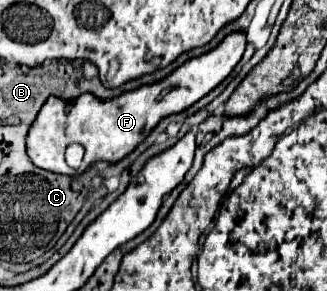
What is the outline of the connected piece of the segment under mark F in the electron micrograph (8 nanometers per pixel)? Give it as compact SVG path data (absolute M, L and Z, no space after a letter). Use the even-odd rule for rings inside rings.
M238 30L238 32L230 32L214 50L186 60L170 76L154 84L144 84L136 90L124 92L112 100L100 100L94 98L94 94L82 94L66 102L62 98L50 96L42 106L42 110L38 112L28 134L30 160L38 168L58 174L68 174L68 176L82 174L96 160L106 160L106 162L122 160L150 134L150 130L158 124L160 118L186 110L196 100L206 96L212 88L216 88L240 62L244 48L246 48L246 32ZM70 142L78 142L86 148L82 166L76 172L64 160L64 150Z

